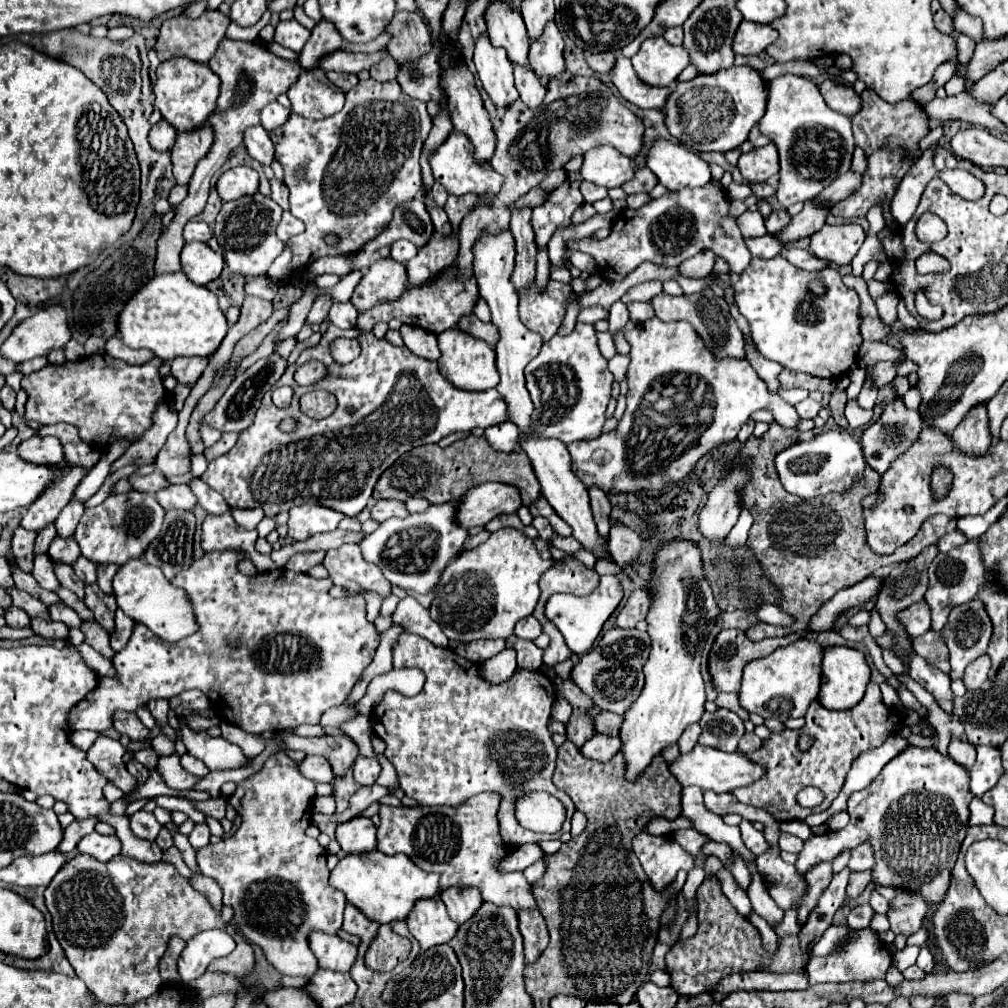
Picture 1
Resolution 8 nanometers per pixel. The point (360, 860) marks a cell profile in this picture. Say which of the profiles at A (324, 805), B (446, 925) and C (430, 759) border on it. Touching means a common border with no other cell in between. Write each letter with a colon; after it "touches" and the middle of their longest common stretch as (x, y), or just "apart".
A: apart
B: touches (419, 900)
C: apart

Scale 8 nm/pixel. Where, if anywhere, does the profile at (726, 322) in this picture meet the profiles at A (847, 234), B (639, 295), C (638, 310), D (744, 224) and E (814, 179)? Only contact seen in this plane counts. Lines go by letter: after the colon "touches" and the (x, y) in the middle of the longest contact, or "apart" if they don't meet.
A: apart
B: touches (654, 295)
C: touches (652, 308)
D: apart
E: apart

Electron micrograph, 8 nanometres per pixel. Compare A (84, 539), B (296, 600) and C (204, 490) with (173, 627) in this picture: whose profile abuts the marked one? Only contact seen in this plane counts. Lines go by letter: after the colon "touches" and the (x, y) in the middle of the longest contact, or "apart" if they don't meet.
A: touches (129, 560)
B: touches (192, 612)
C: apart

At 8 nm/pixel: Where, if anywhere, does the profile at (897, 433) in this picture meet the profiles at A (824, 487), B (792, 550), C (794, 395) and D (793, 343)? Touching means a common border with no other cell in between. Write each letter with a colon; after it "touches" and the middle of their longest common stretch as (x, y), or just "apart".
A: touches (862, 452)
B: touches (873, 468)
C: apart
D: apart

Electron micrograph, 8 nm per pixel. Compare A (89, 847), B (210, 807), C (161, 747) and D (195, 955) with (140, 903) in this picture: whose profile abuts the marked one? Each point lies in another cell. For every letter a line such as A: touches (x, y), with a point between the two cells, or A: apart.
A: touches (91, 855)
B: apart
C: apart
D: touches (222, 930)

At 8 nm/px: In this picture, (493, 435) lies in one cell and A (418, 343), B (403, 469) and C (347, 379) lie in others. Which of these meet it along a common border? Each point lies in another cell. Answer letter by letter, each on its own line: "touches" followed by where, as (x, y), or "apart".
A: apart
B: touches (499, 451)
C: touches (495, 424)

